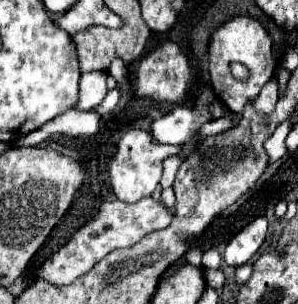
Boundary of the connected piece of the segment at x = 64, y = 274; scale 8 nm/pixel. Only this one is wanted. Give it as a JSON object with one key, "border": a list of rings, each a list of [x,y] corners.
{"border":[[[151,196],[143,198],[135,204],[127,204],[127,202],[121,202],[121,200],[107,200],[107,202],[101,204],[101,210],[95,214],[95,218],[91,222],[87,222],[79,232],[75,232],[75,236],[65,246],[61,246],[39,268],[37,276],[45,278],[47,282],[53,282],[53,284],[73,282],[81,274],[89,272],[93,268],[93,264],[103,260],[111,250],[137,244],[145,234],[169,226],[171,218],[173,218],[171,210],[167,210],[159,200],[153,200]]]}

